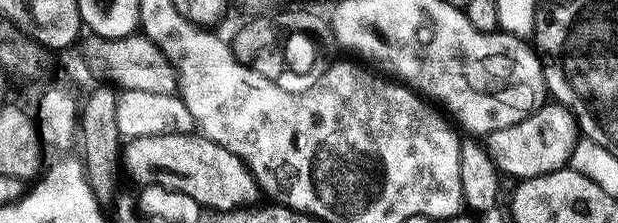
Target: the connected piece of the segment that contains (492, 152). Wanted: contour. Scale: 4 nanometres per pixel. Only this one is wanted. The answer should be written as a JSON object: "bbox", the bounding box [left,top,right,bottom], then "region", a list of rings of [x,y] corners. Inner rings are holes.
{"bbox":[484,105,580,180],"region":[[[550,105],[539,106],[533,114],[520,120],[520,124],[512,124],[508,128],[493,130],[491,134],[485,135],[484,149],[499,175],[511,174],[514,180],[525,180],[551,174],[569,163],[580,131],[573,116],[564,107]]]}

